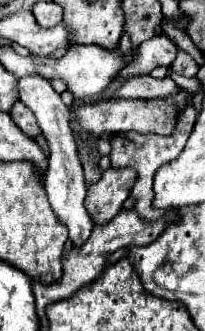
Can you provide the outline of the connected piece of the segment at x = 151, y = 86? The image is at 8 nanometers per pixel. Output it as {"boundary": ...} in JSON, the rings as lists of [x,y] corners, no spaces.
{"boundary":[[[136,76],[124,82],[112,98],[166,98],[178,92],[178,86],[172,82],[170,76],[164,80],[156,80],[152,76]]]}

